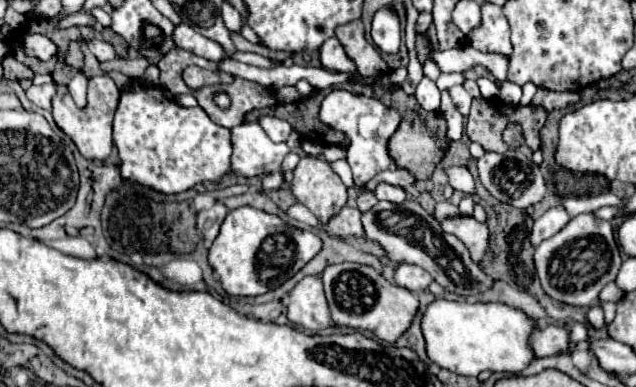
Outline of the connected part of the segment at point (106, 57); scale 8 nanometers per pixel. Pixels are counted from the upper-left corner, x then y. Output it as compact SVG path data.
M92 39L92 41L88 41L88 47L90 47L90 51L96 55L98 61L112 61L112 59L116 57L114 47L112 47L110 43L102 41L102 39Z

